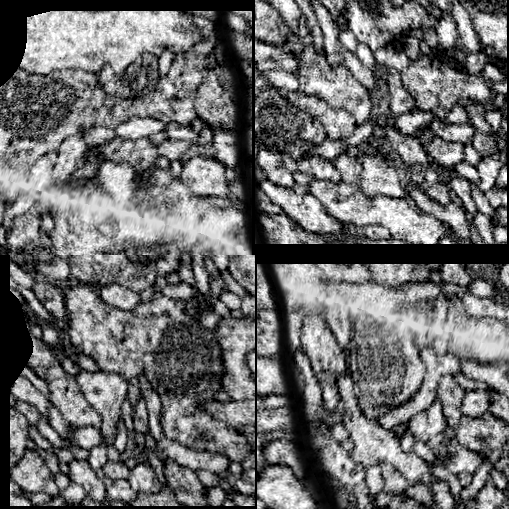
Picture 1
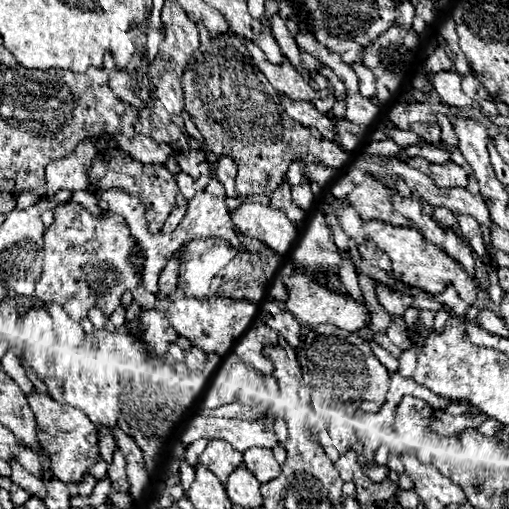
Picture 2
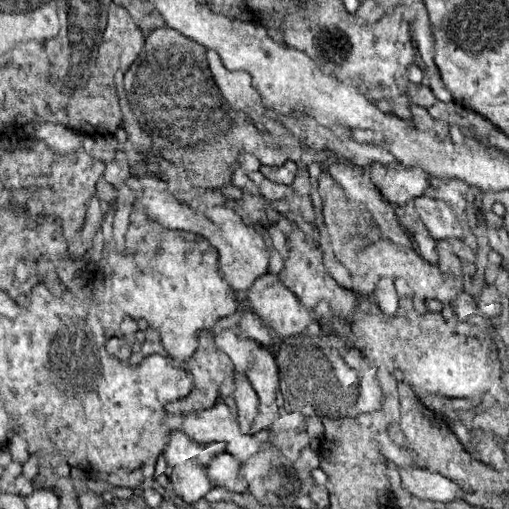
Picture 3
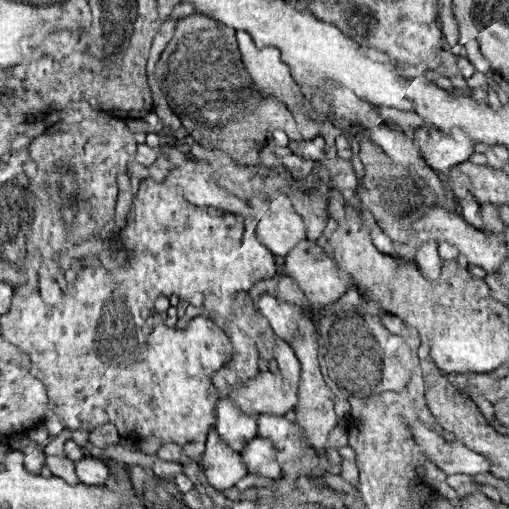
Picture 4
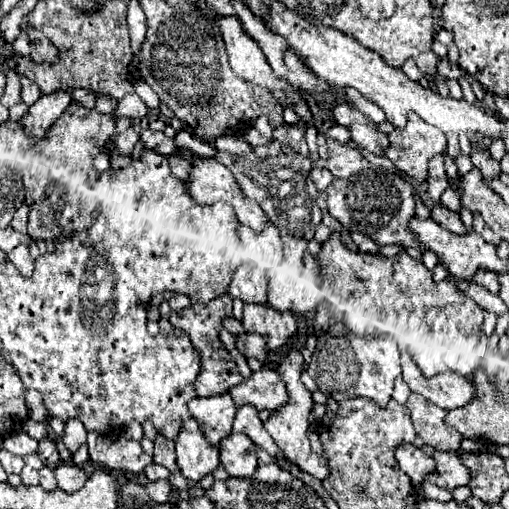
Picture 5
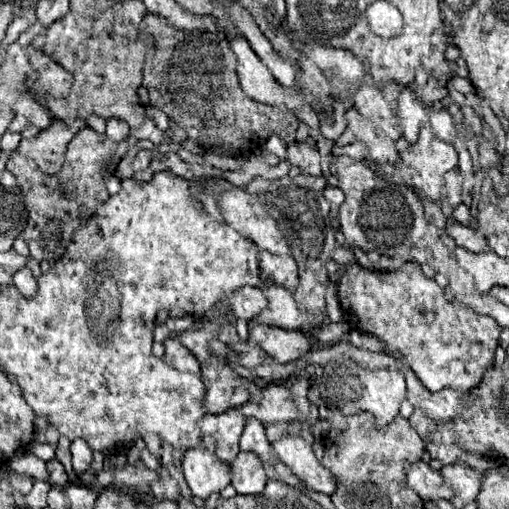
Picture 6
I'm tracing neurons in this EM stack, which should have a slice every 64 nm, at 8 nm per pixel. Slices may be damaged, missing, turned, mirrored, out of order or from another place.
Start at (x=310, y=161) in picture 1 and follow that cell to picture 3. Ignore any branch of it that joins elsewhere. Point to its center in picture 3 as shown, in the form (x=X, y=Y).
(x=272, y=191)

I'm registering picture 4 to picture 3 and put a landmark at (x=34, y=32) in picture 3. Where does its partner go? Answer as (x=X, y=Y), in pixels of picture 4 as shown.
(x=68, y=24)

